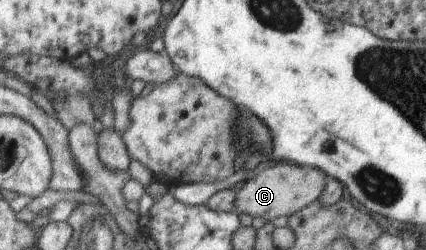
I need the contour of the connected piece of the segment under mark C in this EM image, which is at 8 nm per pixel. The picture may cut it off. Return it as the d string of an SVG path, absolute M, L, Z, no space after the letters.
M281 161L260 170L256 176L239 185L236 212L239 215L245 213L252 217L269 218L269 220L279 218L279 216L292 217L312 202L319 200L329 179L326 172L319 167Z

